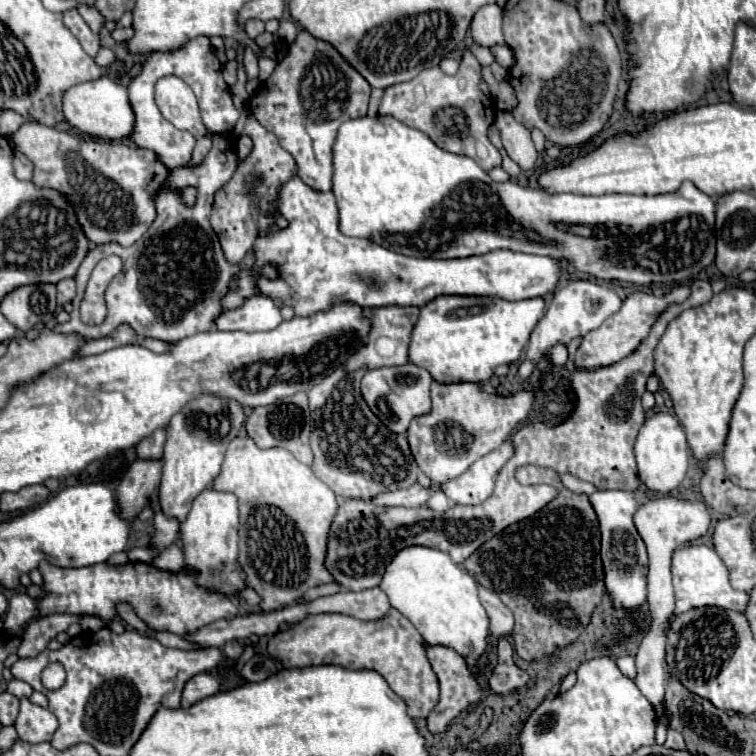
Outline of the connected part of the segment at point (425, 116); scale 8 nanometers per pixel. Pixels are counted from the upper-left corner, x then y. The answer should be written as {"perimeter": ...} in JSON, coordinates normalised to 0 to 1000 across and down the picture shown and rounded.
{"perimeter":[[[616,67],[608,86],[614,89],[601,102],[593,102],[579,86],[574,86],[553,97],[548,107],[516,112],[516,118],[508,120],[500,149],[519,152],[540,168],[563,176],[587,200],[624,208],[640,226],[646,226],[664,216],[659,197],[643,181],[643,173],[651,163],[648,157],[653,152],[651,134],[632,118],[632,107],[638,104],[638,99],[630,75],[622,67]]]}

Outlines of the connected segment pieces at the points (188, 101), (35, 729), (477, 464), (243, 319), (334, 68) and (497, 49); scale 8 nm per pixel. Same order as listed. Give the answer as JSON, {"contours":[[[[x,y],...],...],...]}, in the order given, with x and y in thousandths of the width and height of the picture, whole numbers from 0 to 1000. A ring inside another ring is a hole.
{"contours":[[[[214,102],[206,110],[206,139],[230,168],[251,173],[257,181],[278,179],[265,160],[265,147],[254,118],[238,102]]],[[[29,922],[26,925],[26,943],[24,943],[19,962],[21,962],[24,975],[29,980],[56,983],[56,980],[69,978],[69,972],[77,962],[77,954],[63,938],[56,938],[56,935],[40,930],[34,922]]],[[[667,583],[659,594],[627,610],[616,626],[579,644],[603,668],[635,668],[651,655],[656,628],[677,602],[680,602],[680,586]]],[[[333,390],[323,398],[323,403],[296,411],[286,433],[291,438],[323,438],[323,440],[339,440],[339,438],[360,438],[373,427],[368,406],[349,390]]],[[[397,41],[392,54],[381,62],[378,75],[368,83],[360,102],[347,110],[339,126],[333,126],[328,144],[339,155],[339,160],[347,163],[354,173],[360,173],[368,189],[389,208],[394,234],[415,253],[437,253],[439,250],[439,189],[444,184],[444,173],[450,163],[455,163],[458,157],[471,157],[484,152],[487,128],[489,128],[487,107],[471,91],[463,91],[463,86],[452,81],[450,70],[439,60],[431,60],[423,52],[415,52],[410,44]]],[[[653,60],[653,62],[648,62],[648,65],[651,65],[653,78],[656,78],[664,89],[675,89],[675,86],[680,83],[680,75],[677,75],[677,70],[675,70],[675,65],[672,65],[669,60]]]]}

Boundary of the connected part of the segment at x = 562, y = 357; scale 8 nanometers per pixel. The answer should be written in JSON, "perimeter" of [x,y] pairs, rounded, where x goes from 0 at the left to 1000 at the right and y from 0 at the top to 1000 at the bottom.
{"perimeter":[[[735,454],[728,462],[728,478],[735,483],[746,483],[751,478],[751,459],[746,454]]]}

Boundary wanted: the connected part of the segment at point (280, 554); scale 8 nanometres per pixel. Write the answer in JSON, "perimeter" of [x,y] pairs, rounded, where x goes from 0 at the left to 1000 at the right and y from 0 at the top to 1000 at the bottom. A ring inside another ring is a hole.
{"perimeter":[[[317,575],[302,589],[304,599],[294,615],[291,628],[283,634],[283,649],[310,652],[317,665],[317,747],[325,755],[328,776],[333,776],[344,790],[344,803],[349,808],[365,808],[378,800],[394,798],[394,792],[418,774],[437,771],[439,763],[431,758],[426,742],[431,734],[431,705],[447,673],[444,657],[434,642],[429,642],[407,615],[399,615],[384,597],[373,591],[344,594],[328,575]]]}

